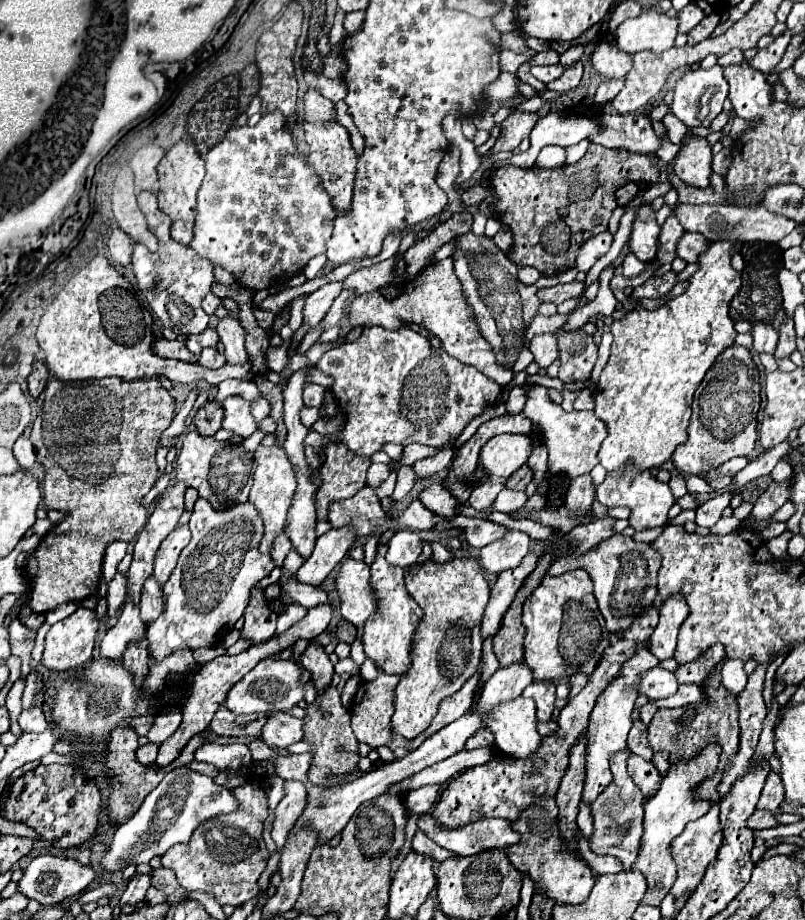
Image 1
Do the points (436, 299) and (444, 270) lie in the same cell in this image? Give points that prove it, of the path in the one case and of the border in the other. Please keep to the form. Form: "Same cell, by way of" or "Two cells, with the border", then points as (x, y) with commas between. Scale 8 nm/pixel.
Same cell, by way of (445, 286)

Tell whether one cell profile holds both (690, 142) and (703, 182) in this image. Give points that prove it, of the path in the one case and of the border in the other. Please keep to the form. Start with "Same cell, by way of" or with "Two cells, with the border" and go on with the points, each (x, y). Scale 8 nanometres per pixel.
Same cell, by way of (704, 160)

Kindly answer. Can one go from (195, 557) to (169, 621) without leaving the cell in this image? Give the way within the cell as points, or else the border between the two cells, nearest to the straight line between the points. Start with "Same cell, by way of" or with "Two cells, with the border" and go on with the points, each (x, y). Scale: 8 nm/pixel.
Same cell, by way of (184, 612)

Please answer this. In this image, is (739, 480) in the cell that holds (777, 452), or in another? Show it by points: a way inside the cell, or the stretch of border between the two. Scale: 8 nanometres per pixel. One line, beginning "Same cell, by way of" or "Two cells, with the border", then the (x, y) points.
Same cell, by way of (762, 462)

